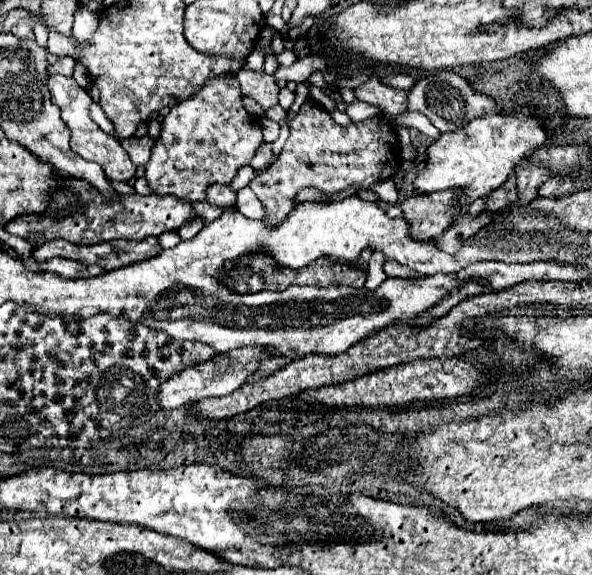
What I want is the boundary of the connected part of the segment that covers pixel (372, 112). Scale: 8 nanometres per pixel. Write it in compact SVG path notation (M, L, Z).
M355 101L353 105L347 107L347 113L353 121L365 121L365 119L371 119L371 117L381 117L383 111L375 105L369 105L369 103L363 103L363 101Z

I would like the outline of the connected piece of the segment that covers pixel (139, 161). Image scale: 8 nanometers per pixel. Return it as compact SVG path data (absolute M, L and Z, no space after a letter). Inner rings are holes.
M129 137L129 139L123 139L123 141L121 141L123 149L129 153L131 161L133 161L137 167L139 167L139 165L145 165L145 163L149 161L149 153L151 153L153 143L155 143L155 141L149 139L149 137L141 137L141 139Z

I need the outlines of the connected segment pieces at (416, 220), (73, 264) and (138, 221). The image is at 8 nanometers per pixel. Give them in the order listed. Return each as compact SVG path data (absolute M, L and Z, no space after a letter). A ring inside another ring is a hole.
M437 191L431 195L411 195L397 205L405 213L405 221L409 223L411 237L415 241L431 241L439 233L443 233L453 217L459 215L459 209L451 209L449 203L459 195L459 191Z
M55 257L47 263L39 263L39 269L41 271L51 271L51 273L57 273L65 279L77 279L77 277L97 277L101 273L105 273L103 267L99 265L83 265L79 261L67 261L67 259L61 259L61 257Z
M61 177L61 187L51 191L51 201L45 213L19 215L13 221L9 221L5 229L13 235L27 239L33 247L53 239L67 239L71 243L91 245L91 243L101 243L111 239L143 241L143 237L149 235L157 237L165 231L177 231L195 219L203 221L203 217L195 213L189 201L181 201L179 197L173 195L143 197L133 193L133 195L113 195L111 199L105 199L103 193L93 189L93 185L87 185L87 181L83 179Z

